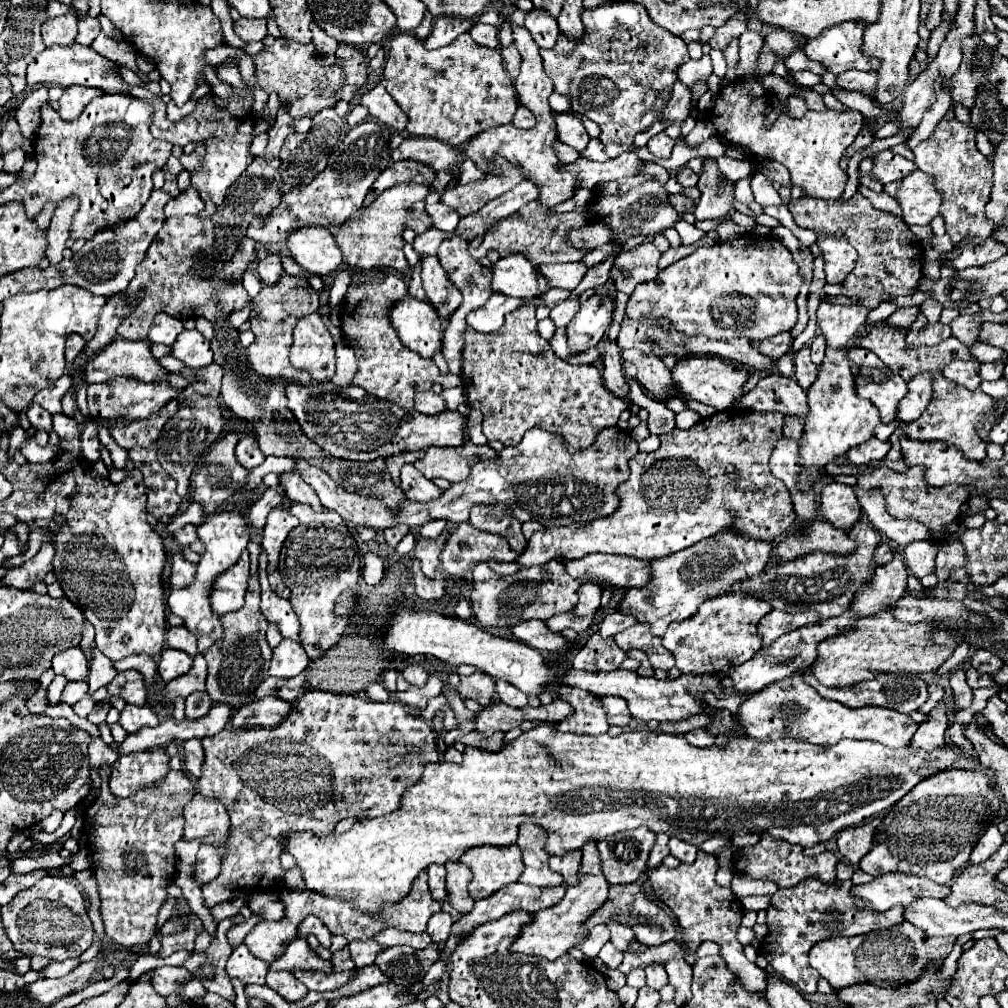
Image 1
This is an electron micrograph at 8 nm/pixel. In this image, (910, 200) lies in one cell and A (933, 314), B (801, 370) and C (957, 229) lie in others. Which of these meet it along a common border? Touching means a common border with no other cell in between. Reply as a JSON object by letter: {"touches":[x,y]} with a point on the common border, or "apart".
{"A":"apart","B":"apart","C":{"touches":[935,187]}}

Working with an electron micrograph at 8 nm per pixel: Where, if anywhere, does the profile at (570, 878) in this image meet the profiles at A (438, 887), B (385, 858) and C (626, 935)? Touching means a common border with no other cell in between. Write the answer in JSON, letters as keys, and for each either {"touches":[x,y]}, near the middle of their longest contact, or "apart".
{"A":"apart","B":{"touches":[565,853]},"C":"apart"}

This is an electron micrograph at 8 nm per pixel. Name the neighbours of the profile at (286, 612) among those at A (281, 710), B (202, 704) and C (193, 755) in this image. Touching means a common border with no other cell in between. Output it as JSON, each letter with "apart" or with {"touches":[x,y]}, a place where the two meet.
{"A":"apart","B":"apart","C":"apart"}

